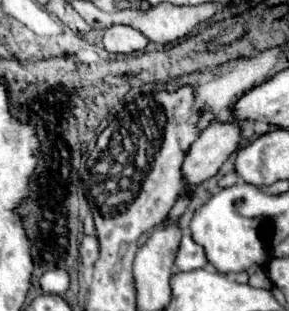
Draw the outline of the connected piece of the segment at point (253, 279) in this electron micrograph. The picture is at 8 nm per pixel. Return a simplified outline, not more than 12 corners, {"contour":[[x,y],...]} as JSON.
{"contour":[[259,267],[249,283],[253,287],[271,289],[271,281],[267,277],[265,267]]}

